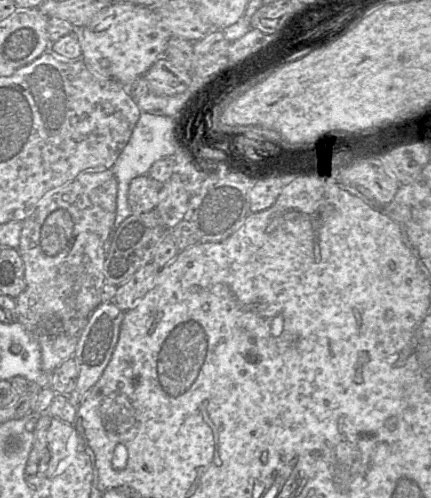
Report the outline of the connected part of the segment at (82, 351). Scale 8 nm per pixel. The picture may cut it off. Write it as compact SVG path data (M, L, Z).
M102 302L89 316L73 355L78 368L78 379L75 389L68 396L75 407L83 401L88 390L100 379L109 364L119 339L123 317L124 312L111 302Z

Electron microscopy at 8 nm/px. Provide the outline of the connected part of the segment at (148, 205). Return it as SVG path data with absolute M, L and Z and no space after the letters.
M147 174L133 178L129 183L127 193L131 212L140 214L155 209L162 184Z

